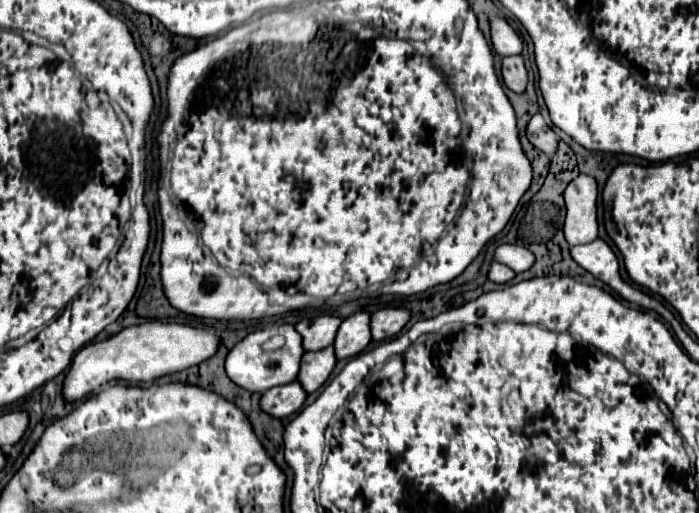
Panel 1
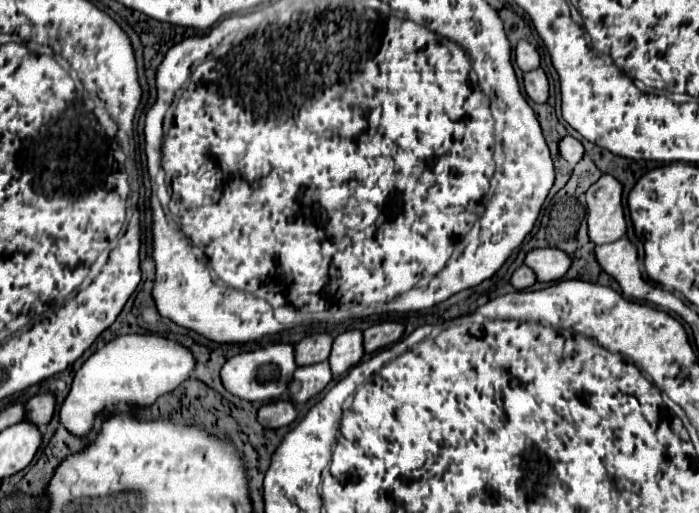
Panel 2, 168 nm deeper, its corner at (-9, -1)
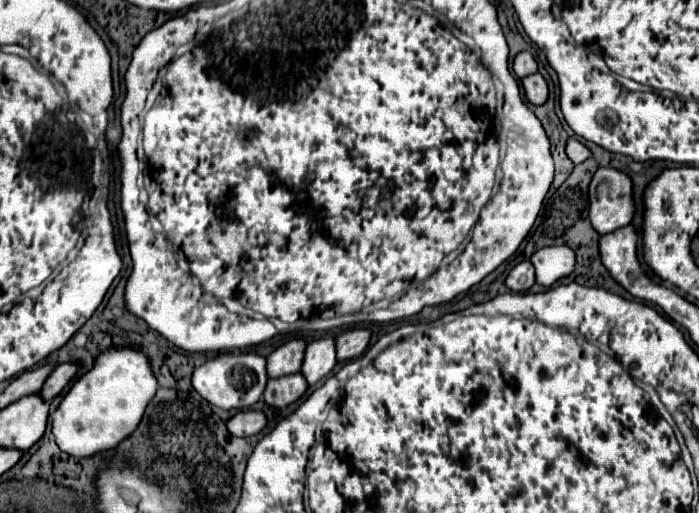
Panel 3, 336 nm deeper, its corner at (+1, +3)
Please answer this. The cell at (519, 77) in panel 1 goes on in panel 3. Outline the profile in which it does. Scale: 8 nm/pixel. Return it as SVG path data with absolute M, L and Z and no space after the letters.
M532 74L532 76L522 78L522 86L524 86L528 102L538 106L538 104L544 104L548 100L548 84L542 78L542 74Z

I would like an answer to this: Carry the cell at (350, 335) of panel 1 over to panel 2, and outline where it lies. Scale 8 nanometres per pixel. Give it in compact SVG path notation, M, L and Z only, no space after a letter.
M346 330L334 338L332 354L328 358L334 376L348 372L352 366L356 366L364 358L362 338L364 338L362 330Z

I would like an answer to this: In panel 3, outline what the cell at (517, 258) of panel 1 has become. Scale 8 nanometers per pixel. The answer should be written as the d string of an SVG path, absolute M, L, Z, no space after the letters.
M548 246L534 252L532 264L536 268L536 282L548 288L574 272L576 254L568 246Z

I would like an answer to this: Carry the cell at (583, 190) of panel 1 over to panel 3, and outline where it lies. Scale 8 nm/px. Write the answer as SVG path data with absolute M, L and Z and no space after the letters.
M598 168L592 182L590 222L594 230L598 234L608 234L630 224L636 214L630 176L616 168Z

